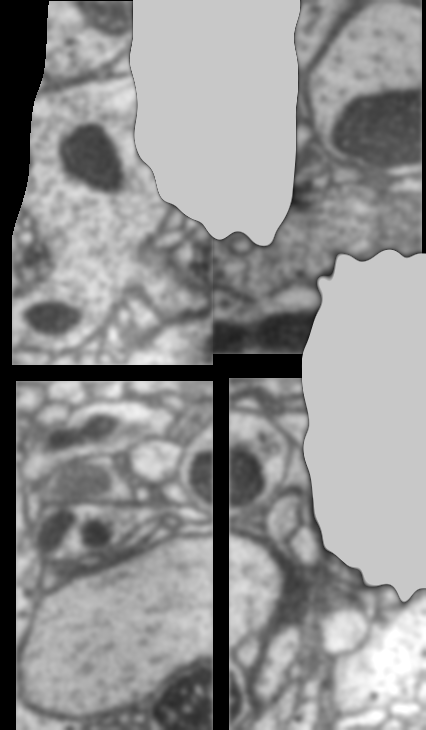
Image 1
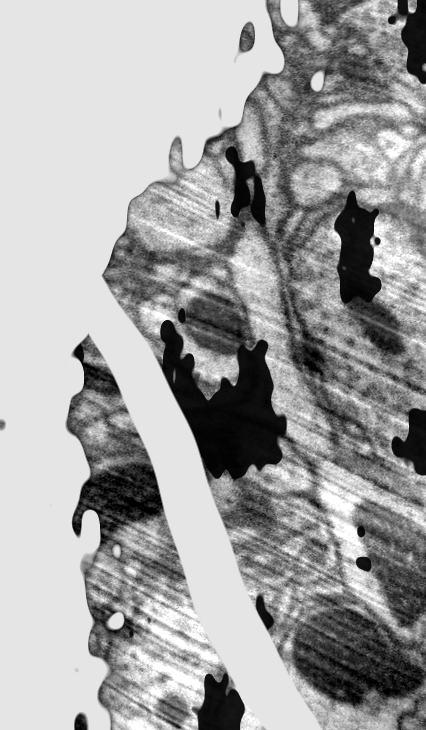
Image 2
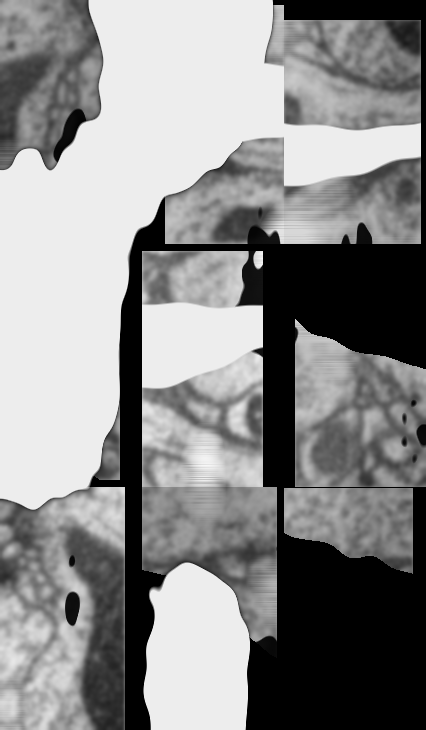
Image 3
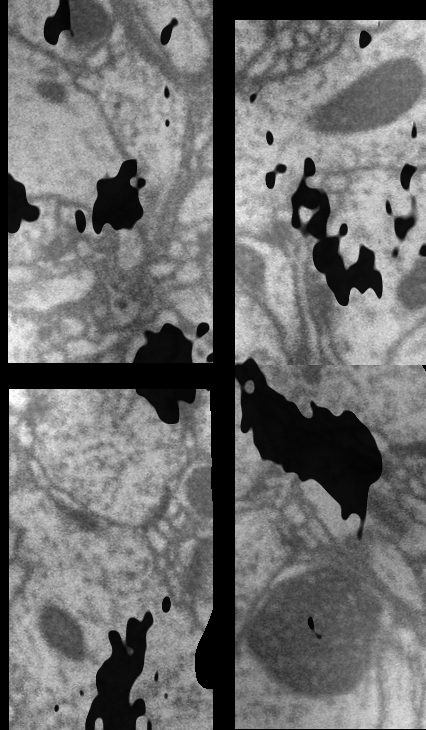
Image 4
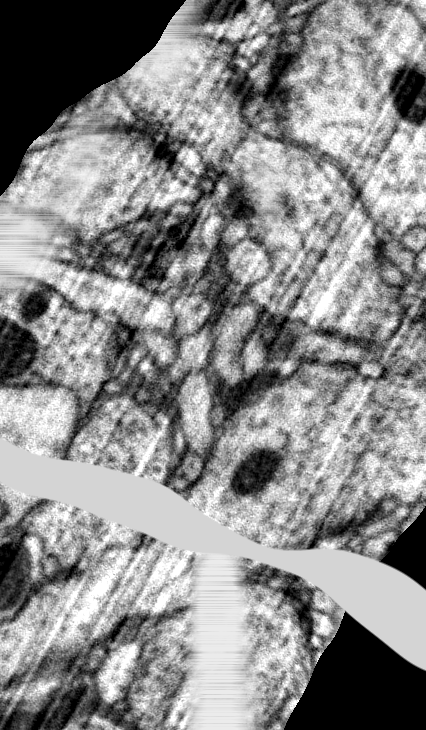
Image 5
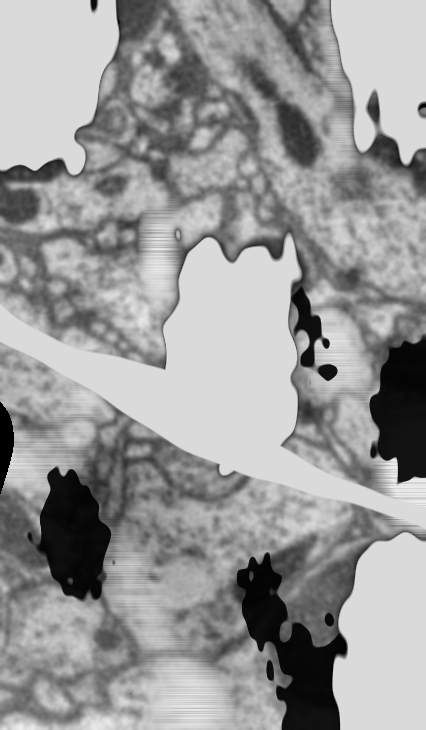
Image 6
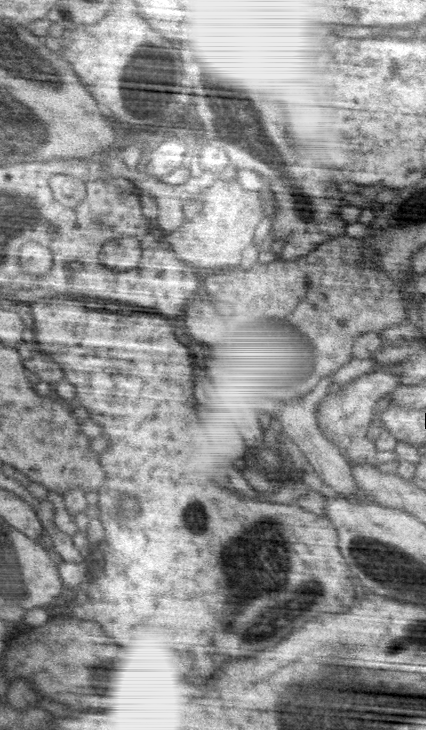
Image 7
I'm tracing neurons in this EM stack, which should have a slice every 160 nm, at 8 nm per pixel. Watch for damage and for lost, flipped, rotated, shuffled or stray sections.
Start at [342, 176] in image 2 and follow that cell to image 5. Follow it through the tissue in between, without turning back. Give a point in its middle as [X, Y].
[195, 402]

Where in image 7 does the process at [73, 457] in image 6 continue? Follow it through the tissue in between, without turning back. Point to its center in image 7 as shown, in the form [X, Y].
[17, 512]

